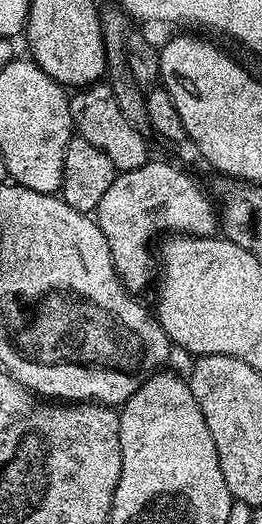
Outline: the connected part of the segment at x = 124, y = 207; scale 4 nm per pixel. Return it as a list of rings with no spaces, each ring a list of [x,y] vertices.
[[[157,158],[131,172],[118,172],[104,198],[100,198],[96,219],[100,230],[104,230],[104,238],[108,238],[116,274],[132,294],[141,293],[141,288],[150,280],[150,239],[153,236],[161,232],[212,236],[220,228],[216,204],[206,197],[205,190],[184,169]]]

